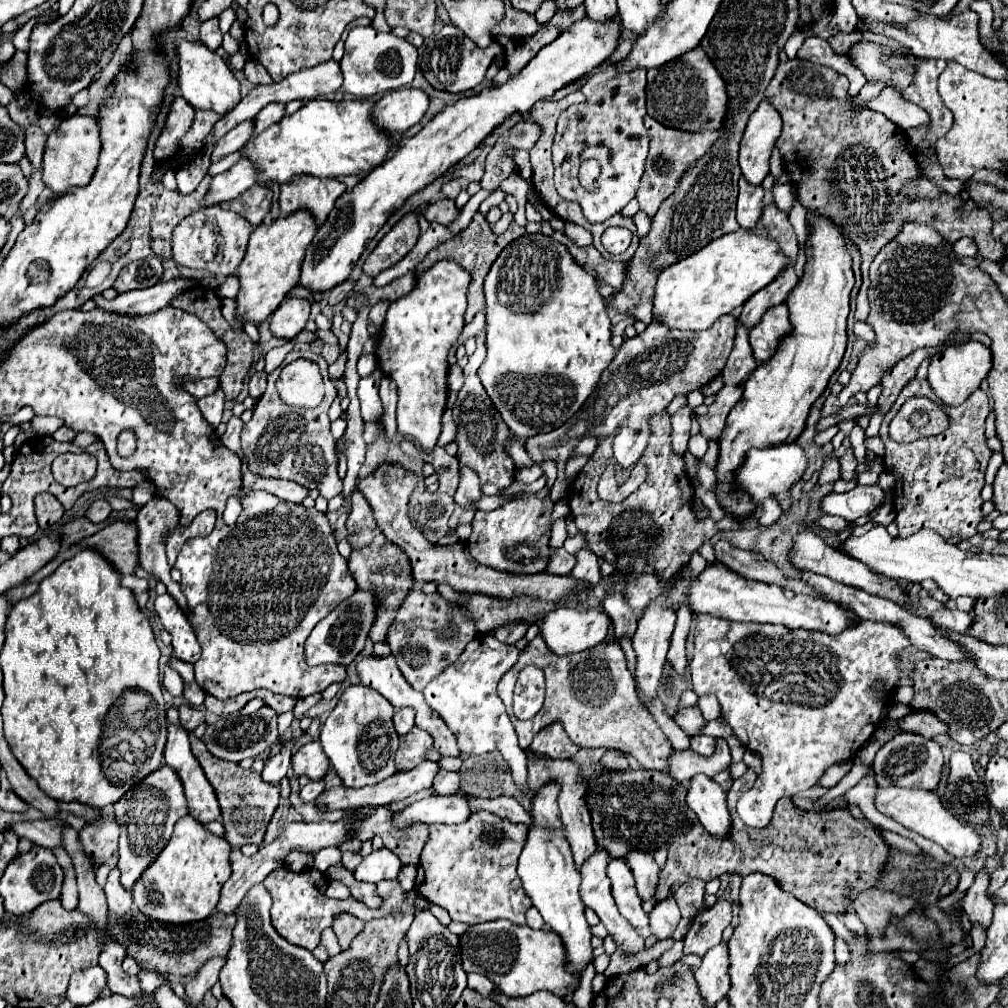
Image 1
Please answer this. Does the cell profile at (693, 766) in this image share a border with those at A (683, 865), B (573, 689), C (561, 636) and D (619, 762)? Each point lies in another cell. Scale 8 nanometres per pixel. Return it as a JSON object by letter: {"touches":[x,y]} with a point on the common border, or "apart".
{"A":{"touches":[678,781]},"B":{"touches":[668,762]},"C":"apart","D":"apart"}

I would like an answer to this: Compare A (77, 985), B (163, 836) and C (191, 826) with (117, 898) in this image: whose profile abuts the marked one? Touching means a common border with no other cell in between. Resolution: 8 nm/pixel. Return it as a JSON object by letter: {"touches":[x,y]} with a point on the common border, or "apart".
{"A":"apart","B":{"touches":[121,882]},"C":{"touches":[132,899]}}

